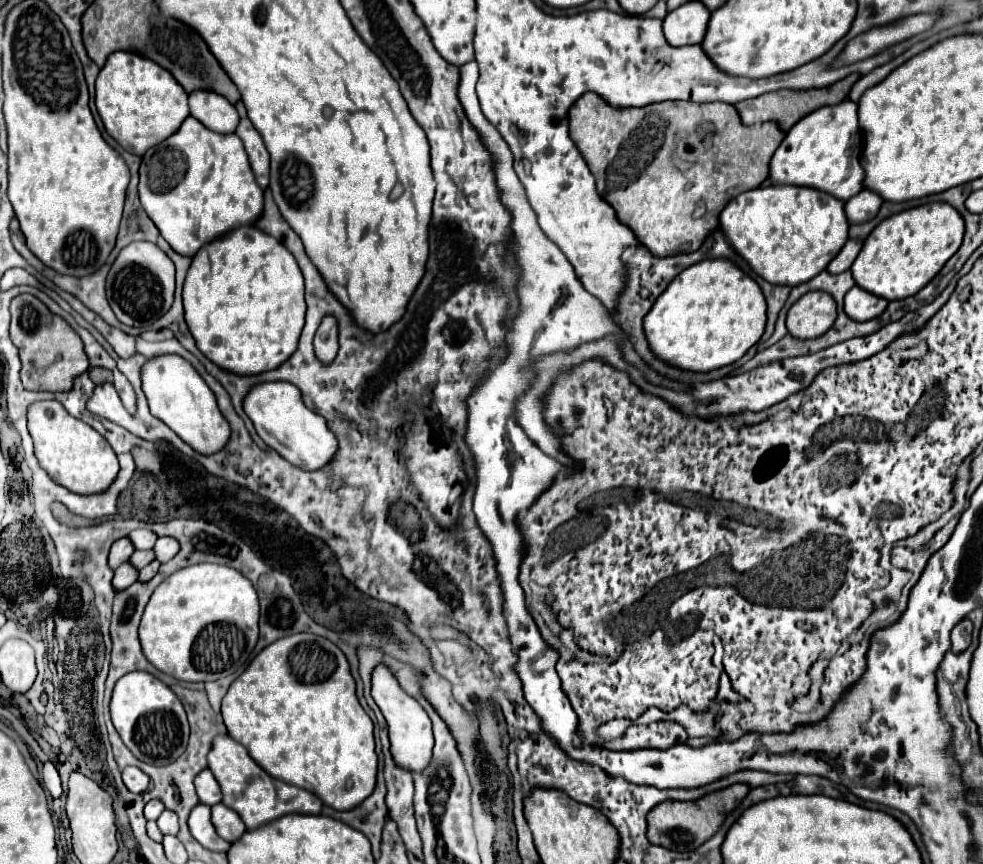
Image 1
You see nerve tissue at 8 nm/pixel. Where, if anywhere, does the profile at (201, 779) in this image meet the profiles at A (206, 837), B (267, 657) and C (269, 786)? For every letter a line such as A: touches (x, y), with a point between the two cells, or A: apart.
A: touches (204, 804)
B: apart
C: touches (217, 782)

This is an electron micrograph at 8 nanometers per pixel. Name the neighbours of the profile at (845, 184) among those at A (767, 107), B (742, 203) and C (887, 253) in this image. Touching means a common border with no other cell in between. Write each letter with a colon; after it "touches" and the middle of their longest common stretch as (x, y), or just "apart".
A: touches (814, 110)
B: touches (811, 188)
C: apart

